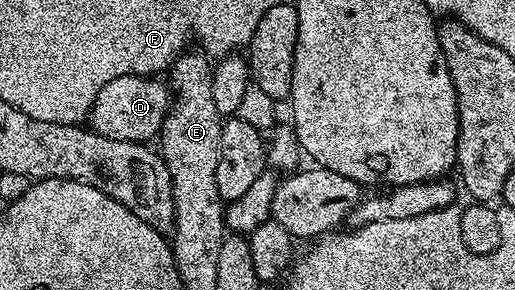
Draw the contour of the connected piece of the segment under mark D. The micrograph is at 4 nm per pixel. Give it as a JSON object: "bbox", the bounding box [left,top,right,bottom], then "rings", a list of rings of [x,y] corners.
{"bbox":[87,76,171,144],"rings":[[[124,76],[115,78],[115,82],[107,82],[103,90],[99,90],[99,98],[95,98],[93,108],[87,120],[92,131],[103,138],[145,144],[149,139],[160,137],[161,127],[171,107],[171,89],[164,79],[147,76]]]}

